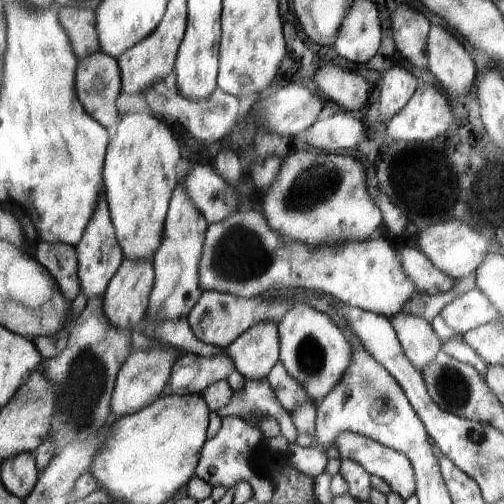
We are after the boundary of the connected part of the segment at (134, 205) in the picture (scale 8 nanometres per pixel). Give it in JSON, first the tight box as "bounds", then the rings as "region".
{"bounds":[105,112,182,260],"region":[[[152,112],[125,115],[113,135],[105,162],[105,186],[118,242],[125,260],[155,260],[166,236],[172,198],[179,185],[178,164],[182,146],[170,130],[170,122]]]}

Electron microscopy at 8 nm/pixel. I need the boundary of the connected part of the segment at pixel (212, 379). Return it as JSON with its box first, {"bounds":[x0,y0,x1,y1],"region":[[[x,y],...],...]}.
{"bounds":[164,353,235,396],"region":[[[184,353],[175,365],[172,378],[164,390],[164,396],[201,394],[212,384],[228,379],[235,369],[232,358],[226,354],[203,357],[196,353]]]}

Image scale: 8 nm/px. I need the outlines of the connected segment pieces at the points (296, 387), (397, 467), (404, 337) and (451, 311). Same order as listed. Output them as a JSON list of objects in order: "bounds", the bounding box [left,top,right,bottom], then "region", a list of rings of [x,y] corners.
[{"bounds":[267,361,309,416],"region":[[[280,361],[272,367],[267,378],[272,392],[276,394],[276,402],[280,402],[280,406],[290,416],[293,412],[296,412],[296,406],[298,404],[302,404],[302,402],[308,400],[309,396],[306,394],[306,390],[286,372]]]},{"bounds":[334,432,416,500],"region":[[[340,432],[334,440],[334,446],[338,448],[340,460],[342,458],[350,458],[356,464],[362,465],[366,472],[372,475],[383,478],[389,485],[392,491],[396,492],[402,500],[406,500],[413,496],[416,492],[416,478],[414,468],[410,464],[410,460],[403,454],[396,452],[392,447],[385,447],[383,444],[376,442],[373,438],[362,436],[353,432]]]},{"bounds":[389,311,442,374],"region":[[[404,311],[389,320],[406,358],[422,374],[422,370],[432,364],[432,360],[436,360],[442,348],[431,324],[420,316],[406,314]]]},{"bounds":[440,288,499,335],"region":[[[478,288],[454,298],[442,308],[440,315],[446,325],[460,335],[499,318],[499,312]]]}]

